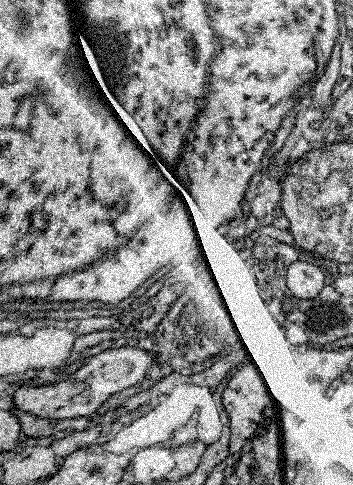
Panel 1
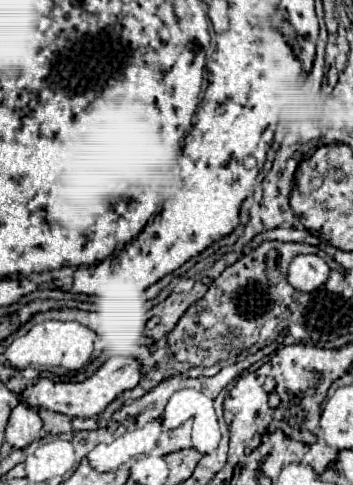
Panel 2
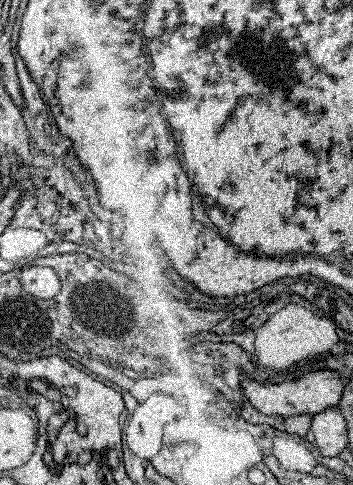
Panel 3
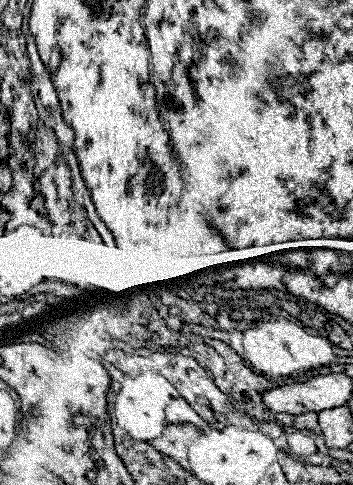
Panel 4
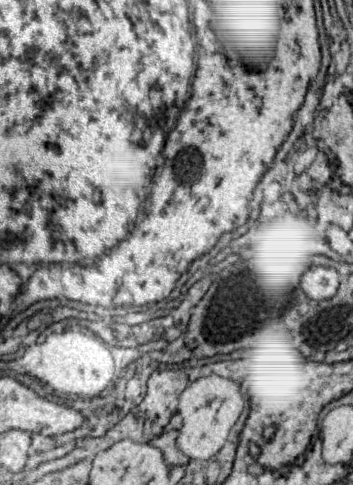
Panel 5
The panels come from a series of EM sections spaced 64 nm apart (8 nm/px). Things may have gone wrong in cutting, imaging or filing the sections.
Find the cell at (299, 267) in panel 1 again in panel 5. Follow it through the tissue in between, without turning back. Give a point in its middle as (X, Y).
(320, 284)

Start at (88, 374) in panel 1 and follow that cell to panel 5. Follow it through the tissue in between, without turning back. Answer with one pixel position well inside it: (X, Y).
(5, 406)

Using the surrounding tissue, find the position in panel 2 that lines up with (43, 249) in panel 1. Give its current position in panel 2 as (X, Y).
(56, 244)

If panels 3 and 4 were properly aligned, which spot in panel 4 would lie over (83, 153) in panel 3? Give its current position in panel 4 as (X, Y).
(84, 151)

